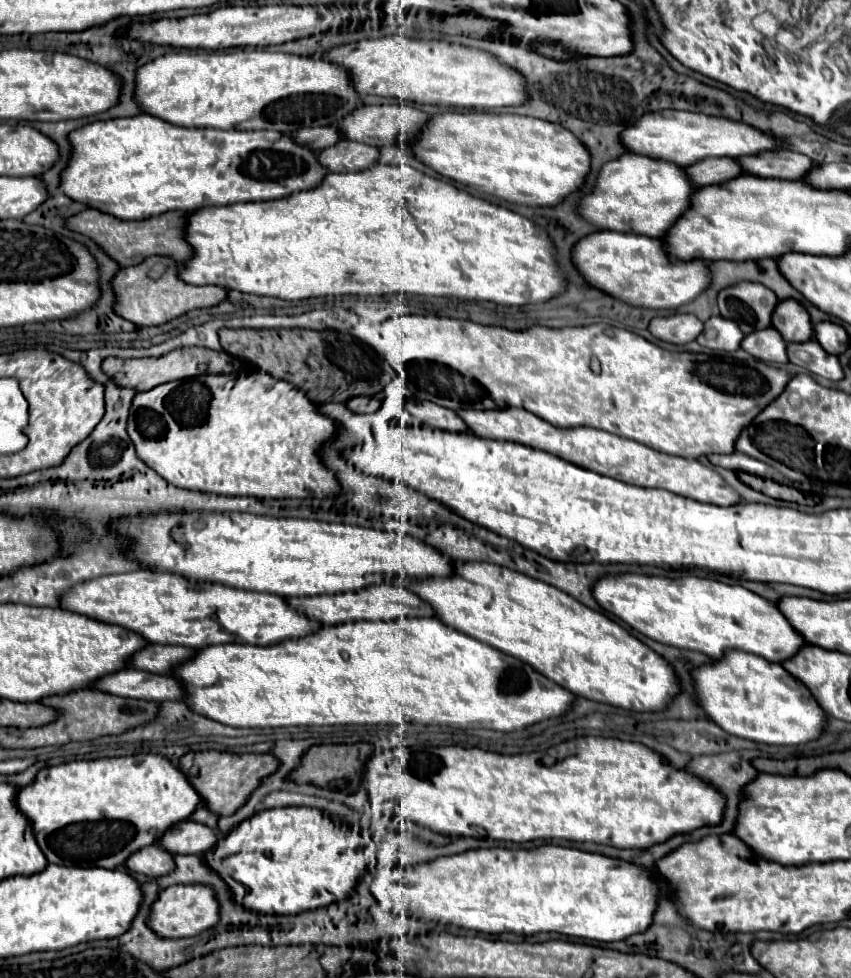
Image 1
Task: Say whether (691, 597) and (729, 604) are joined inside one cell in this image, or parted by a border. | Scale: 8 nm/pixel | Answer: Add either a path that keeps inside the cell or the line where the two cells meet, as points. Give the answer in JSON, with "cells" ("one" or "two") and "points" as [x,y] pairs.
{"cells":"one","points":[[716,607]]}

